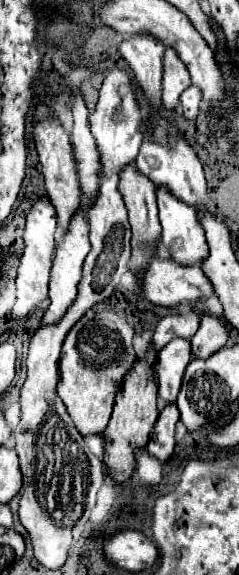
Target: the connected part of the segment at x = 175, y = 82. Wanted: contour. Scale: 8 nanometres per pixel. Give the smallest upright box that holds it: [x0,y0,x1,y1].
[163,48,191,108]

